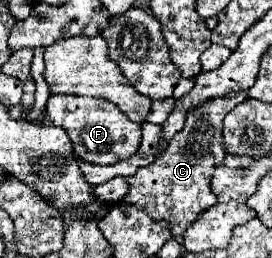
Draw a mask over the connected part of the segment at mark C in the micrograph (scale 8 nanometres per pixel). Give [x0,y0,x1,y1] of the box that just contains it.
[124,89,248,237]

